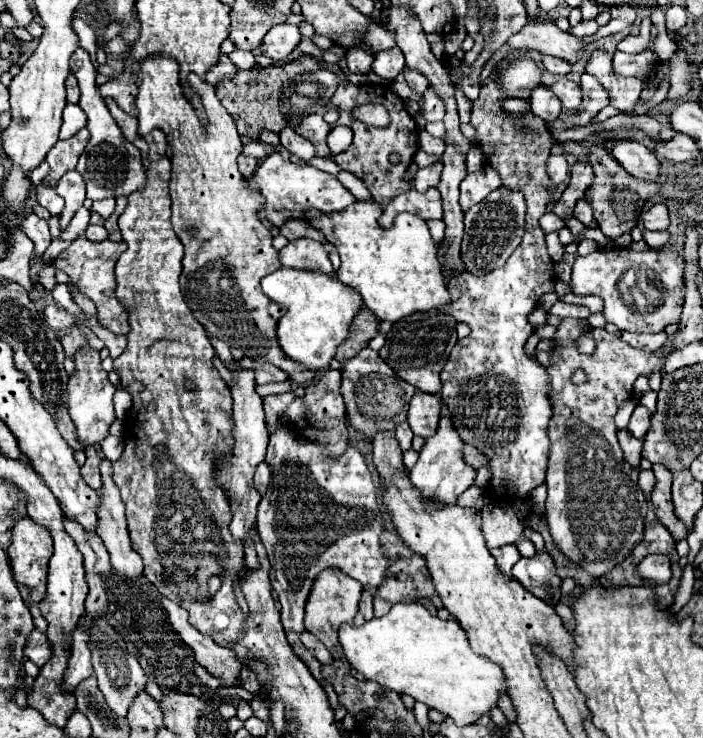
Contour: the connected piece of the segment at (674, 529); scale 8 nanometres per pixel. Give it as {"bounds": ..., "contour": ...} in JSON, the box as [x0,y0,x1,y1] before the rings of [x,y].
{"bounds":[651,464,687,540],"contour":[[[653,464],[651,468],[655,472],[655,488],[651,492],[651,504],[655,510],[655,516],[659,518],[661,524],[665,524],[671,532],[671,536],[675,540],[683,540],[687,536],[685,526],[677,520],[675,512],[673,512],[673,502],[671,502],[671,472],[661,466],[661,464]]]}

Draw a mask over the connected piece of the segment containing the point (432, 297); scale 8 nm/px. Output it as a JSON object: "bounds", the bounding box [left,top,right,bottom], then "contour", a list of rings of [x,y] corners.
{"bounds":[305,202,451,322],"contour":[[[357,202],[345,212],[321,216],[321,212],[309,212],[305,218],[311,226],[321,230],[325,238],[337,246],[341,256],[341,268],[337,278],[357,290],[365,306],[387,322],[397,322],[417,312],[429,312],[439,306],[451,304],[445,278],[441,276],[441,264],[437,258],[439,244],[431,238],[425,220],[415,214],[399,214],[395,228],[379,228],[377,218],[381,206],[371,202]]]}

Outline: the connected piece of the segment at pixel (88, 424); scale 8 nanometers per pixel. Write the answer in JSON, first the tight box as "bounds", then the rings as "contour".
{"bounds":[67,346,115,448],"contour":[[[83,346],[77,356],[75,356],[75,376],[69,378],[67,382],[67,394],[69,394],[69,418],[75,424],[75,432],[77,432],[77,440],[83,444],[83,448],[99,444],[101,440],[105,440],[109,436],[109,426],[115,420],[115,412],[113,412],[113,394],[115,394],[115,386],[109,382],[107,372],[101,366],[101,358],[99,352],[95,352],[89,346]]]}

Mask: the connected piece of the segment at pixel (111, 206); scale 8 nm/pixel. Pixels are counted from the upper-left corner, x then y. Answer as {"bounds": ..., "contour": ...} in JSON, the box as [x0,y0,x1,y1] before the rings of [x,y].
{"bounds":[93,198,115,218],"contour":[[[107,198],[107,200],[97,200],[93,202],[93,212],[97,212],[101,218],[109,218],[115,210],[115,200],[113,198]]]}

